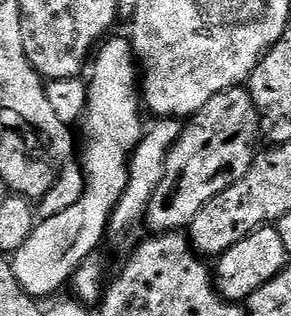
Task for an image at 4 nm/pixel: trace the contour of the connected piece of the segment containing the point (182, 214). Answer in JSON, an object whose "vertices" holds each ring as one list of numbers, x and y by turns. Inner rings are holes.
{"vertices":[[246,87,230,88,213,97,200,112,190,117,189,123,184,127,182,135,179,136,179,141,171,147,171,152,167,156,163,181,151,195,151,201,147,203,146,227,151,227,152,233,166,234,179,232,190,226,193,218,197,218,201,206,205,206,205,202,217,198,217,194,221,194,221,190,229,190,229,186,233,186,233,182,245,178,245,174,255,162,257,149,260,147,260,145,258,146,259,140,261,144,259,111]]}

